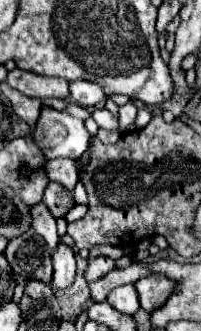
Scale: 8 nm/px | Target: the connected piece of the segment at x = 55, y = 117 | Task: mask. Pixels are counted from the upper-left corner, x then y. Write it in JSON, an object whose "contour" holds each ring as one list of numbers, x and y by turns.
{"contour":[[42,107,32,137,48,159,56,157,80,159,88,147,90,133,86,131,82,119,76,119,66,111]]}

